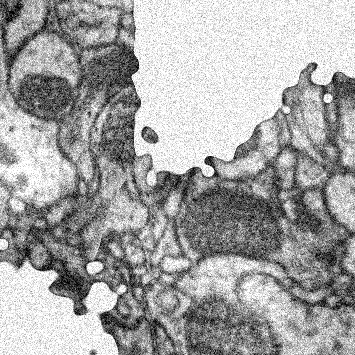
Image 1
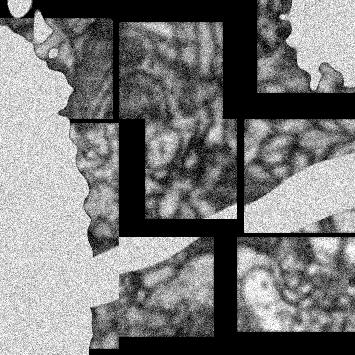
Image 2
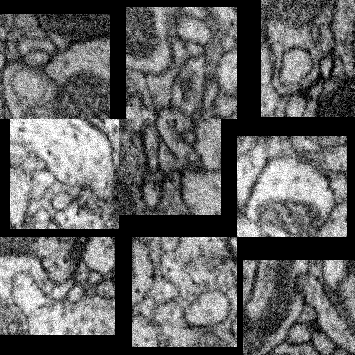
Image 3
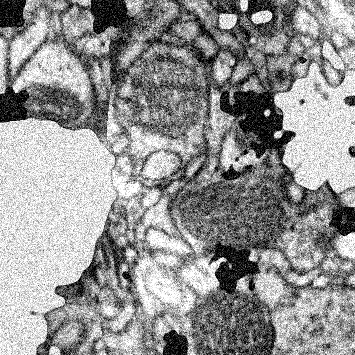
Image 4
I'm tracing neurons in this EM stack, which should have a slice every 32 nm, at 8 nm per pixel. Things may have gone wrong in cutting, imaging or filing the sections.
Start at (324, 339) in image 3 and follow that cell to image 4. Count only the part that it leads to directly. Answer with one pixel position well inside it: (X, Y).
(209, 49)

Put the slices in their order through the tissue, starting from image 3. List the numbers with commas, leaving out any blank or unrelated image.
3, 4, 1, 2

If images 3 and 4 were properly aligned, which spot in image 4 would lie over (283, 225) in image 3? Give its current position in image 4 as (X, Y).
(41, 111)

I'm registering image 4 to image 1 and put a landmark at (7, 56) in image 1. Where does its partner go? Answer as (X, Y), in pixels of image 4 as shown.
(11, 65)

